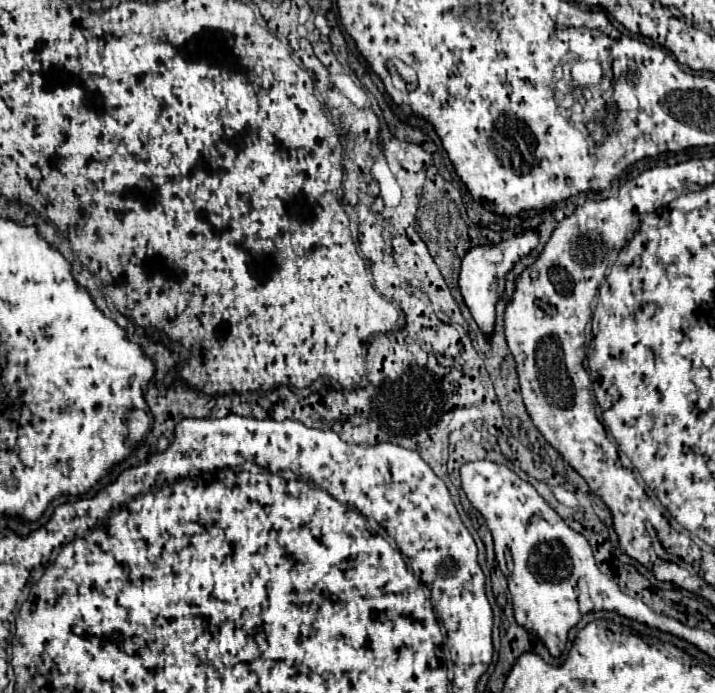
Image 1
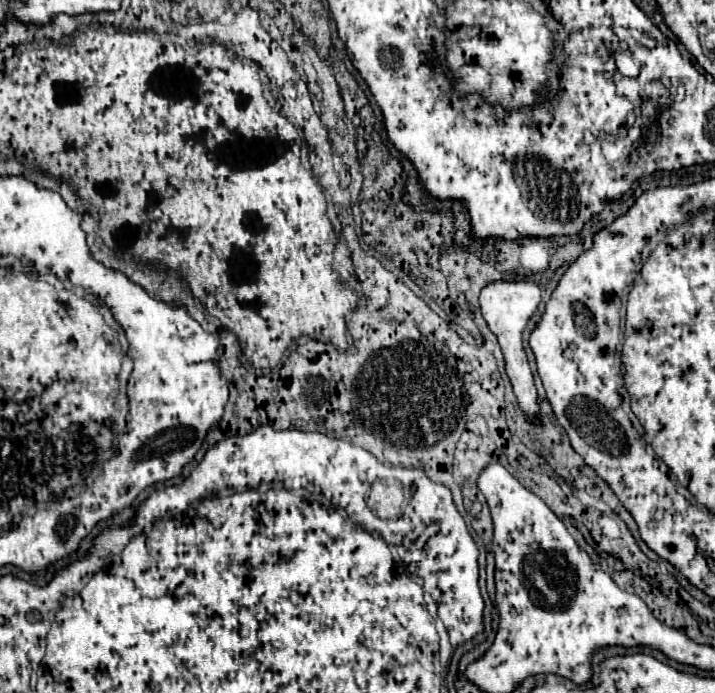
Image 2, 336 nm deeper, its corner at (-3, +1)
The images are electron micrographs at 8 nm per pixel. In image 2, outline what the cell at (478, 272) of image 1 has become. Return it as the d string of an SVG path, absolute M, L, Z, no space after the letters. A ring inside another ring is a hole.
M495 281L495 283L489 283L487 287L483 287L479 301L481 301L481 311L483 311L483 317L489 325L489 329L499 339L499 345L501 345L501 351L503 351L503 357L507 363L507 375L511 379L519 407L521 407L521 411L525 411L525 415L529 415L529 419L537 419L537 415L539 415L537 389L533 383L533 373L531 373L531 367L529 367L529 361L527 361L527 355L523 349L523 337L521 335L523 335L529 319L533 317L533 313L539 307L541 291L531 281L511 281L511 283Z

